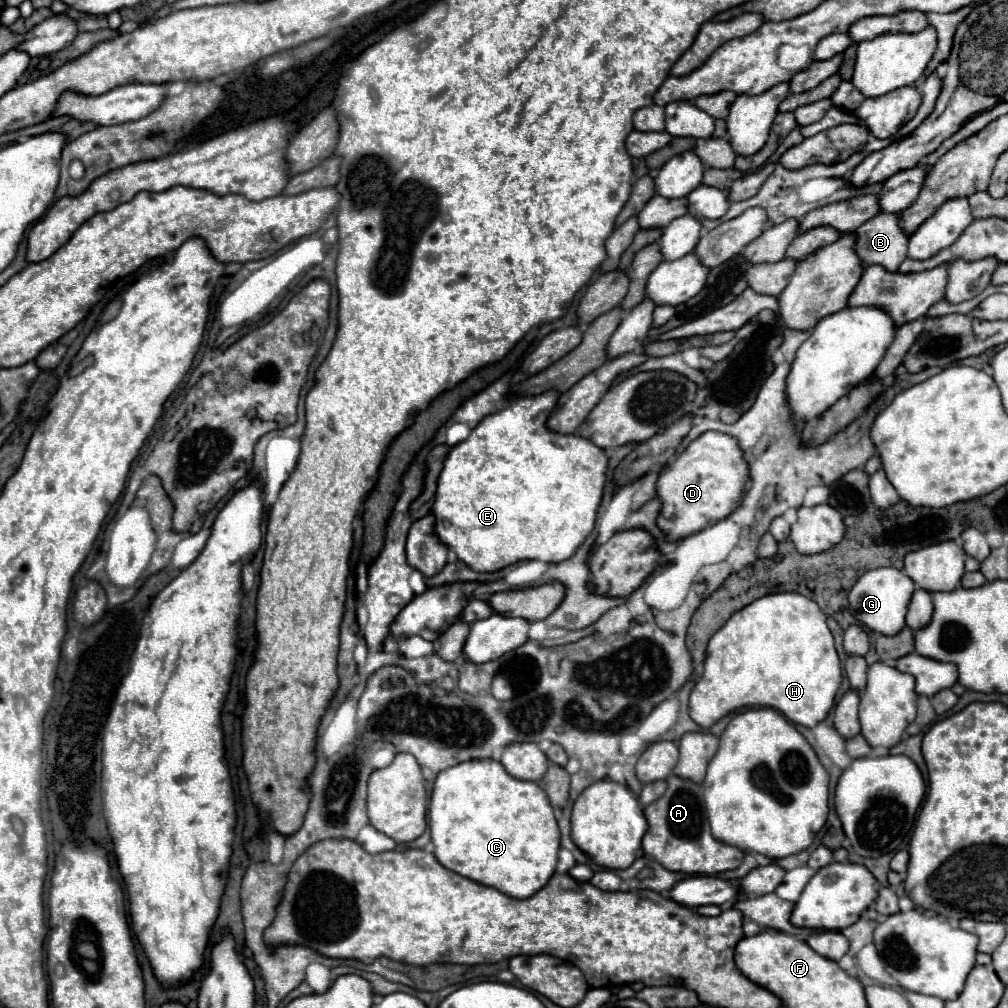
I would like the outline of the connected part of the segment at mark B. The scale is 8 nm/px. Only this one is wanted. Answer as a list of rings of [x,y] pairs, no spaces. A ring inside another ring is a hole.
[[[879,212],[871,220],[867,220],[855,232],[855,254],[859,256],[863,266],[883,266],[887,272],[897,272],[899,264],[907,258],[907,236],[897,226],[897,214],[883,214]]]

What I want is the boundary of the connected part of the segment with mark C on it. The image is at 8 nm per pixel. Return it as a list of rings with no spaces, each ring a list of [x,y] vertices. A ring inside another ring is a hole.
[[[469,760],[443,770],[433,784],[429,797],[428,828],[435,846],[435,858],[451,872],[473,882],[493,886],[513,898],[529,898],[541,890],[555,874],[559,854],[559,828],[555,808],[549,804],[543,788],[509,776],[495,760]]]

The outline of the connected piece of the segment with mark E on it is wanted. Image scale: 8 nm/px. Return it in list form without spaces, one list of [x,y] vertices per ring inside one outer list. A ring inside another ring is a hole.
[[[545,392],[539,396],[525,396],[525,398],[517,398],[515,402],[511,402],[507,408],[485,416],[473,430],[471,436],[463,442],[459,442],[457,446],[451,448],[451,454],[447,454],[445,462],[443,462],[443,470],[439,474],[437,480],[437,490],[435,490],[435,502],[431,508],[431,514],[435,516],[435,534],[439,536],[439,542],[443,546],[447,546],[449,550],[453,550],[457,554],[457,558],[467,564],[471,570],[475,572],[497,572],[503,570],[505,566],[517,564],[521,560],[541,560],[541,562],[563,562],[569,556],[575,554],[575,550],[583,544],[583,540],[591,534],[593,524],[595,524],[595,516],[597,516],[597,508],[601,502],[601,494],[603,494],[603,484],[605,484],[605,470],[607,470],[607,456],[605,450],[597,448],[591,440],[585,440],[581,436],[573,436],[573,434],[555,434],[549,432],[545,422],[549,412],[553,410],[553,406],[557,404],[559,394],[557,392]]]

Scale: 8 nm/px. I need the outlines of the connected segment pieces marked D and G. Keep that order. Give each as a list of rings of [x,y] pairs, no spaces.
[[[705,432],[695,438],[679,456],[663,466],[655,484],[657,498],[661,500],[657,526],[665,534],[667,542],[683,540],[727,518],[729,512],[737,508],[747,478],[749,470],[745,468],[745,460],[741,460],[737,440],[721,432]]]
[[[875,568],[865,572],[849,590],[849,612],[857,620],[857,624],[865,628],[879,632],[883,636],[897,636],[907,626],[905,616],[913,592],[915,592],[913,580],[909,580],[909,576],[905,576],[901,570]]]

